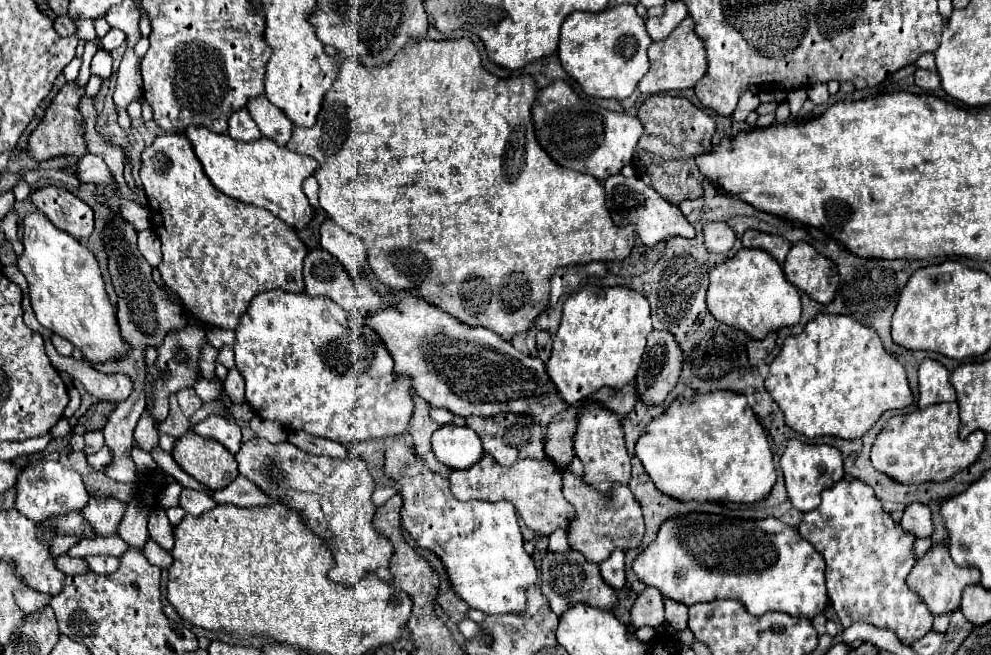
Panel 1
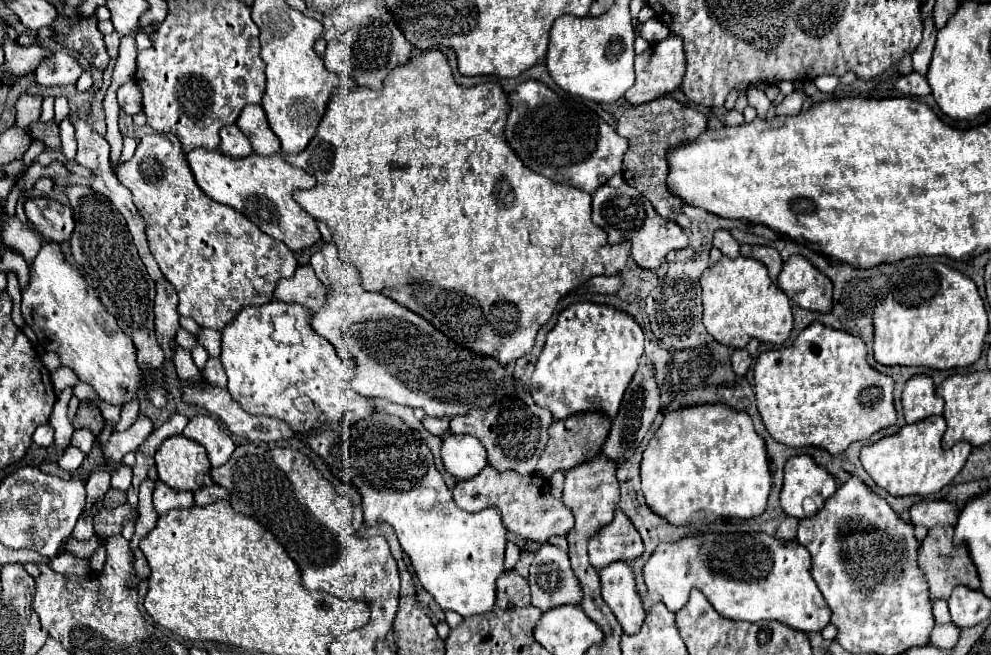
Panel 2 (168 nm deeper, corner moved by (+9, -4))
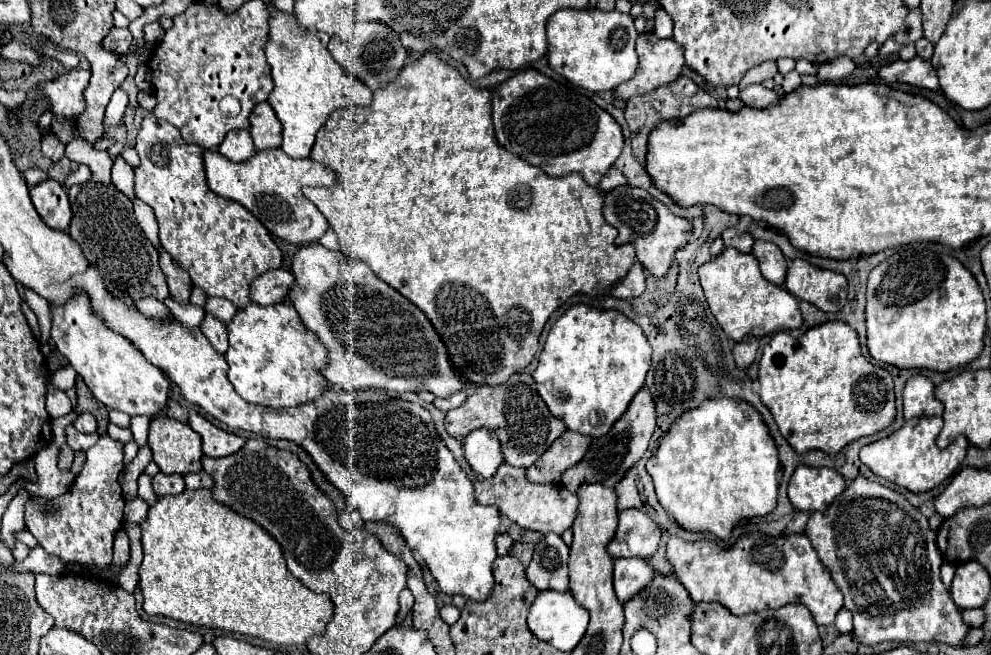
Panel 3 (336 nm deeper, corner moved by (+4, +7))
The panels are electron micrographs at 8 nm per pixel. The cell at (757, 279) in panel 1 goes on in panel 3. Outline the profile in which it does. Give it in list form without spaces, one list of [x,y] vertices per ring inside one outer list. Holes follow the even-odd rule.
[[[725,248],[717,258],[699,268],[699,280],[713,316],[723,332],[735,342],[741,342],[747,334],[761,338],[779,330],[795,330],[801,326],[799,300],[783,286],[765,280],[759,270],[759,262],[751,252],[741,254],[735,248]]]

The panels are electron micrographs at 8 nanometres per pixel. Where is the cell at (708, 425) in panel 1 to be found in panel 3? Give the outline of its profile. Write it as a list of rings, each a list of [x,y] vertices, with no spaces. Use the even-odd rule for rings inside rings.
[[[719,398],[705,400],[699,408],[683,412],[663,436],[655,458],[647,460],[647,472],[653,478],[661,506],[675,518],[679,526],[693,532],[711,532],[717,538],[729,538],[731,530],[743,518],[765,516],[777,504],[777,470],[779,458],[763,418],[751,404],[743,400]]]

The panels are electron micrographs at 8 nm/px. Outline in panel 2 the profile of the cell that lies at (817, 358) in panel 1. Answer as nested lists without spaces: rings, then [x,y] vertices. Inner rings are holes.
[[[822,323],[808,325],[790,347],[764,351],[754,365],[756,407],[770,435],[788,447],[820,447],[830,455],[840,455],[850,443],[872,437],[884,427],[896,423],[894,411],[894,379],[872,369],[866,361],[866,347],[862,339],[846,331],[830,329]]]

